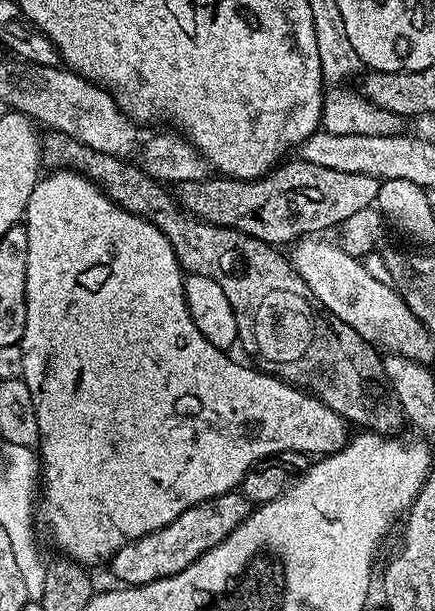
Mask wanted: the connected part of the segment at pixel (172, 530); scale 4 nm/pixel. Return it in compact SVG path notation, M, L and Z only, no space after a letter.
M234 490L211 498L202 504L191 506L191 510L183 510L175 522L147 534L143 538L124 544L108 561L107 567L113 571L114 581L125 586L134 584L150 584L152 580L167 578L179 574L179 570L187 570L191 562L195 562L207 550L219 546L248 518L251 502L244 491Z

